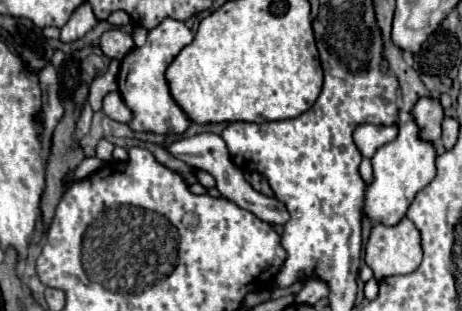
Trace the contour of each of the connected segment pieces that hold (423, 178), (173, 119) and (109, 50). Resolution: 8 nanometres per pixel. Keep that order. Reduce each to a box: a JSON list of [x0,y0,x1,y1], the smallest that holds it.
[[364,118,436,224],[118,18,194,134],[100,28,134,60]]

